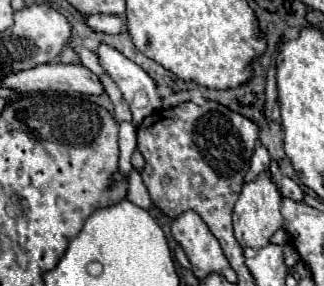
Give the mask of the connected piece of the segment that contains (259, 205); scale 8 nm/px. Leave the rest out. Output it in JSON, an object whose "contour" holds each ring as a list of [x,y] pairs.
{"contour":[[[261,173],[253,183],[245,183],[233,209],[233,229],[235,229],[235,239],[239,241],[239,245],[241,247],[265,247],[271,235],[279,227],[283,227],[283,217],[279,209],[281,209],[281,193],[271,183],[269,173]]]}

